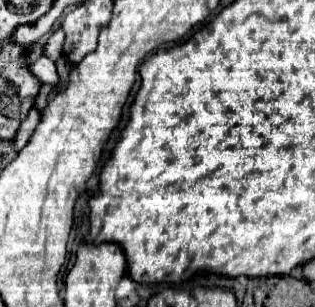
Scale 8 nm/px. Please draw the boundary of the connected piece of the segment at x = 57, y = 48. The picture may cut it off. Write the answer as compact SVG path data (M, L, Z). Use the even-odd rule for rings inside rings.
M61 29L53 31L53 35L49 37L49 41L47 41L45 47L43 47L43 55L57 63L57 61L63 57L63 41L65 41L63 31L61 31Z

